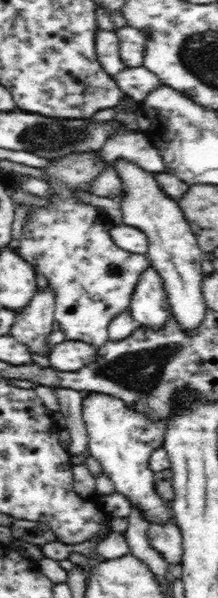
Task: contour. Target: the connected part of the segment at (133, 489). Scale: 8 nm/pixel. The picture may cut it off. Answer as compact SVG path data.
M101 393L85 395L82 415L88 434L88 449L92 457L102 465L116 486L116 491L128 498L128 502L142 510L142 516L151 524L173 521L170 502L164 501L155 490L155 471L150 467L149 457L157 447L163 445L167 431L166 421L150 419L145 413L134 411L121 399Z

